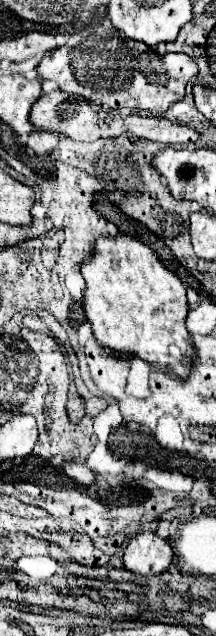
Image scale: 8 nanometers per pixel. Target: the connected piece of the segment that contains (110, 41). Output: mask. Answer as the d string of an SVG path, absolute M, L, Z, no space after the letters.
M108 18L88 22L68 42L42 58L38 64L42 80L54 80L60 90L82 96L102 112L116 108L138 108L164 114L170 104L186 94L186 84L198 76L198 66L188 54L158 54L154 48L126 38L110 26Z

